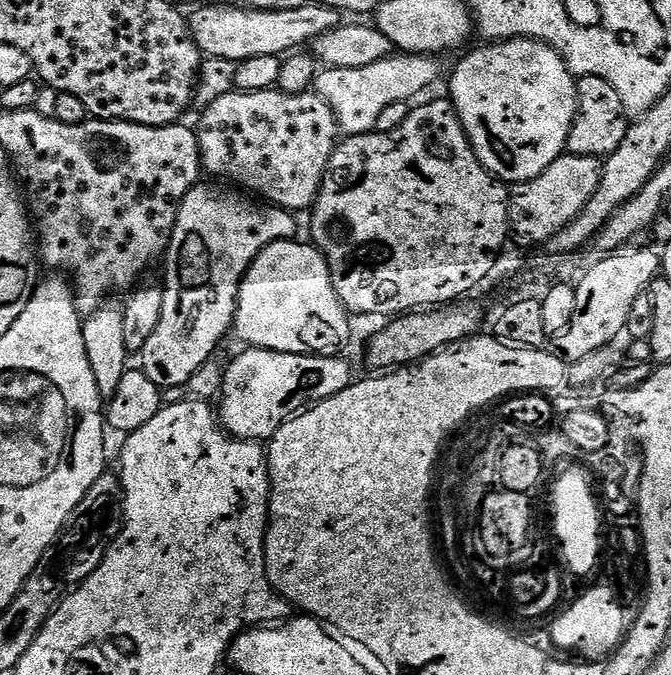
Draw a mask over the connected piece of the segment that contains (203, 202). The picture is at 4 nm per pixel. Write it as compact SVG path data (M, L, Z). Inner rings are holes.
M197 183L191 188L179 206L174 230L162 260L164 280L161 285L161 317L157 329L150 334L149 341L138 354L140 370L162 390L184 385L191 374L211 361L217 343L227 331L231 331L235 323L240 283L256 255L275 241L295 239L299 235L299 219L289 209L269 204L256 206L234 192L204 183Z

